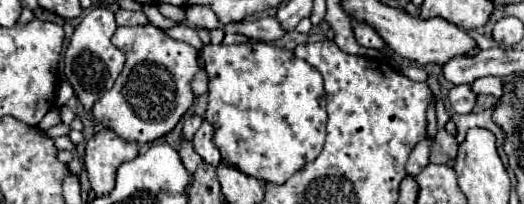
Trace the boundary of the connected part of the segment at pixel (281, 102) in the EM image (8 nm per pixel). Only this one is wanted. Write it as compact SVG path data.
M247 41L241 45L203 45L201 47L201 57L205 61L205 71L209 73L209 103L207 103L207 111L205 111L205 119L213 121L213 125L217 125L217 133L213 135L215 145L221 149L221 157L223 161L233 161L233 165L237 165L237 169L245 169L245 173L253 173L253 177L261 179L261 181L287 181L297 169L301 169L301 165L313 161L317 157L317 153L321 153L321 145L325 143L325 121L327 121L327 113L325 113L325 91L323 91L323 81L321 75L307 65L305 61L293 57L291 51L279 49L275 45L269 43L261 43L261 41Z

